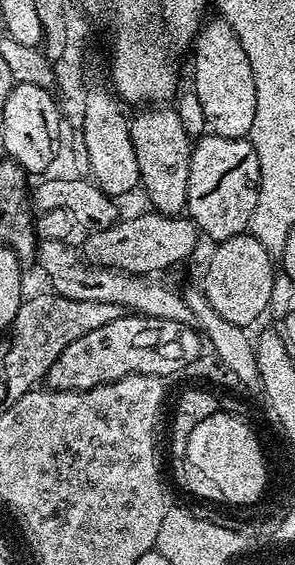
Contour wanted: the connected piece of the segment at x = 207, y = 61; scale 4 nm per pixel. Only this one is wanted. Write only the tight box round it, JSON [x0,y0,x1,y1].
[192,18,256,138]

